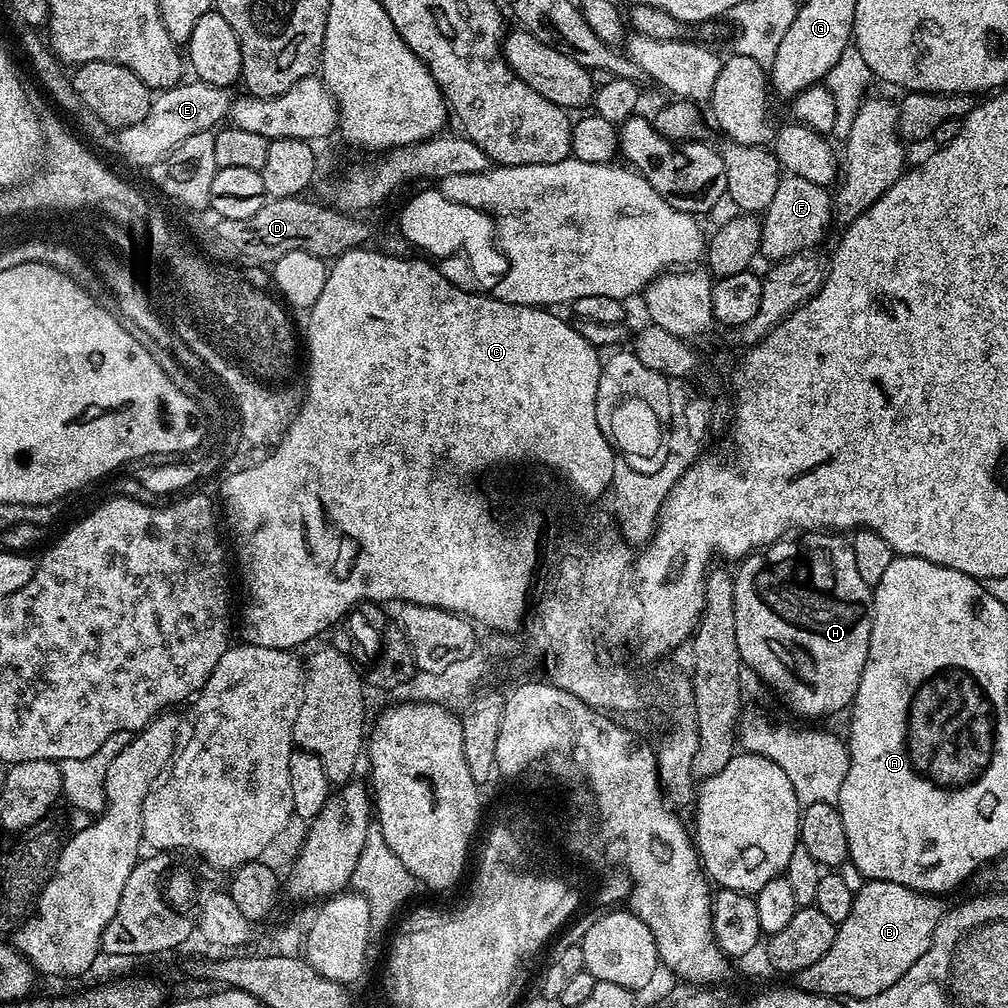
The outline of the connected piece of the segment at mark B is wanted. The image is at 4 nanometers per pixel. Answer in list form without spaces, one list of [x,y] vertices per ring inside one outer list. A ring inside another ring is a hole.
[[[870,880],[861,885],[855,889],[850,914],[836,925],[830,950],[826,950],[814,966],[795,973],[795,987],[803,992],[847,998],[852,1002],[869,1000],[894,986],[894,982],[930,950],[934,930],[946,911],[939,895],[915,892],[898,886],[898,882],[885,880]]]

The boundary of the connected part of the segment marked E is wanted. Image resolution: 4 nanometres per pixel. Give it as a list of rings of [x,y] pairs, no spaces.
[[[193,79],[191,83],[181,82],[172,88],[163,89],[153,99],[150,114],[146,114],[142,122],[126,126],[115,133],[116,144],[120,147],[126,163],[144,170],[151,169],[152,165],[158,163],[166,154],[182,146],[186,138],[194,138],[194,134],[212,132],[221,123],[219,120],[229,115],[234,99],[229,89],[204,84],[198,79]]]

